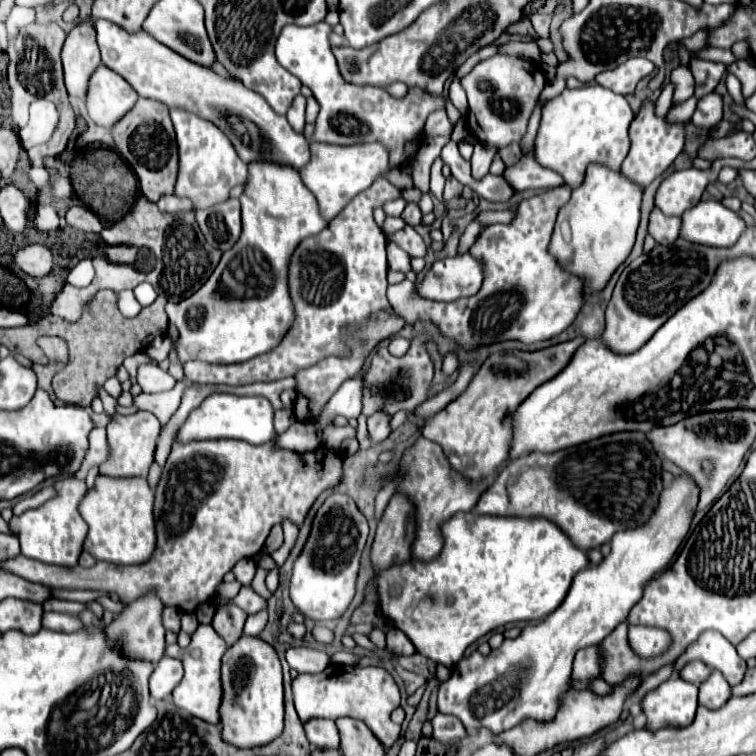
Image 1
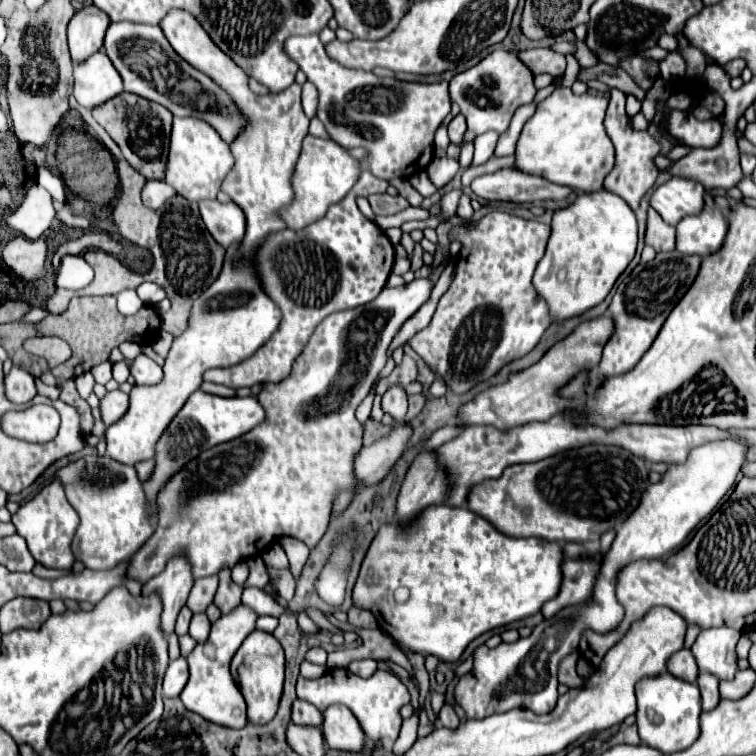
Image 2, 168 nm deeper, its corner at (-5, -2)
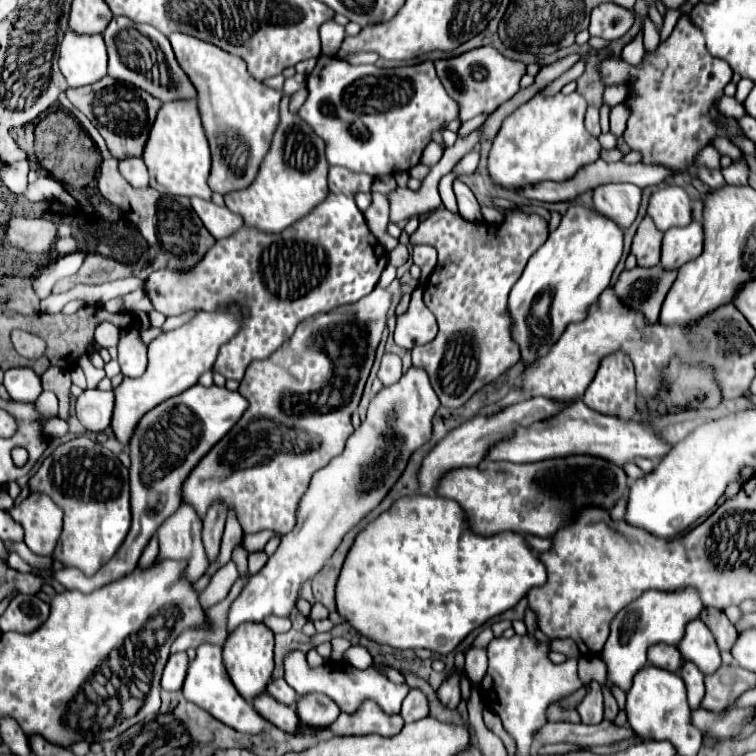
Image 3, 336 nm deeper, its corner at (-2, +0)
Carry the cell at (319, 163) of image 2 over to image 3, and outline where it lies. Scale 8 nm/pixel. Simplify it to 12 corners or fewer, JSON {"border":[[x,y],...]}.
{"border":[[289,112],[253,186],[225,196],[281,232],[327,198],[325,144]]}

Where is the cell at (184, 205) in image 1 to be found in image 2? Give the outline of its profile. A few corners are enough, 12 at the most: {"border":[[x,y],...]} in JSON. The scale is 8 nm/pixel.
{"border":[[146,180],[142,200],[162,208],[174,194],[164,180]]}

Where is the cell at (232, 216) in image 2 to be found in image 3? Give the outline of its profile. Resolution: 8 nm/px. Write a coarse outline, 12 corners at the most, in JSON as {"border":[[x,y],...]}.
{"border":[[191,198],[191,206],[217,238],[243,226],[227,206]]}

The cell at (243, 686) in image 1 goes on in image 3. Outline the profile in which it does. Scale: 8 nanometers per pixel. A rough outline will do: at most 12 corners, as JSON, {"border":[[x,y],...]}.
{"border":[[245,622],[229,634],[223,662],[253,702],[273,676],[273,632]]}

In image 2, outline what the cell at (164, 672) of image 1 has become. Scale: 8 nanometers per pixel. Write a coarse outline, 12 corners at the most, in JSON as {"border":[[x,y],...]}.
{"border":[[186,658],[170,662],[164,696],[176,698],[188,680]]}

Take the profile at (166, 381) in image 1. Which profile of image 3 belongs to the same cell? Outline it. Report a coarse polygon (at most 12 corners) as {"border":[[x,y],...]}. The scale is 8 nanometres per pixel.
{"border":[[137,328],[121,330],[119,364],[125,376],[141,376],[147,346]]}

